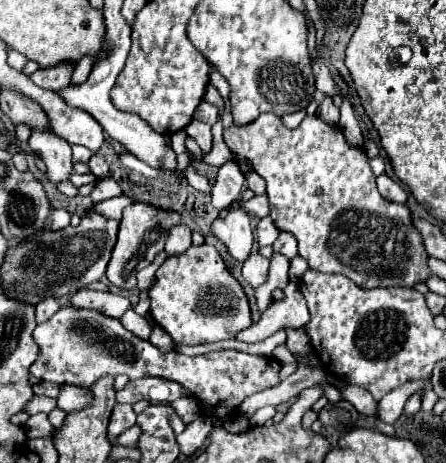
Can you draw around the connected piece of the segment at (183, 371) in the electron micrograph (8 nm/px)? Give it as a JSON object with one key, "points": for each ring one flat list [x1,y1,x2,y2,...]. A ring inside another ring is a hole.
{"points":[[63,306,49,322,37,324,33,336,41,348,41,356,31,366,31,376,59,386,71,384,87,388,105,374,125,374,129,380,161,376,183,384,187,394,199,404,227,404,237,408,247,396,279,384,281,366,273,358,243,354,237,350,219,350,195,358,183,354,161,354,149,340,137,338,117,318,97,310,75,310,75,306]]}

